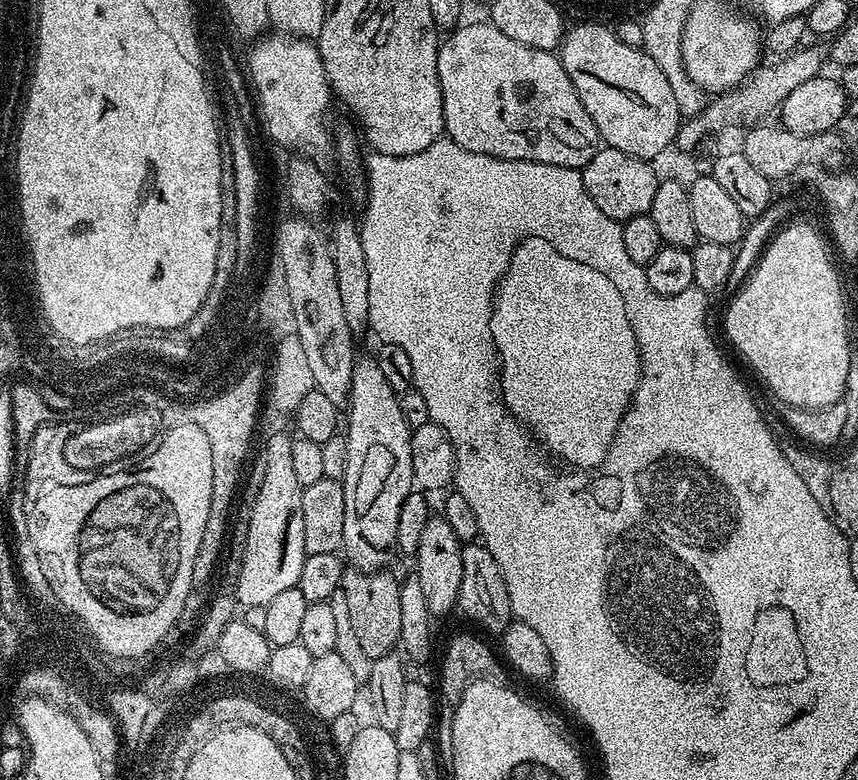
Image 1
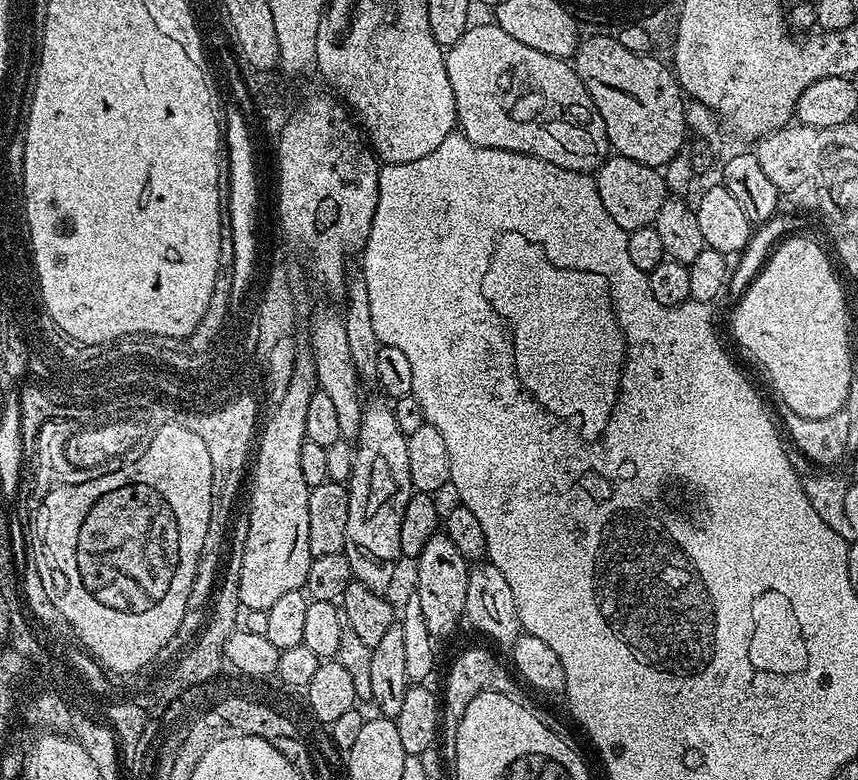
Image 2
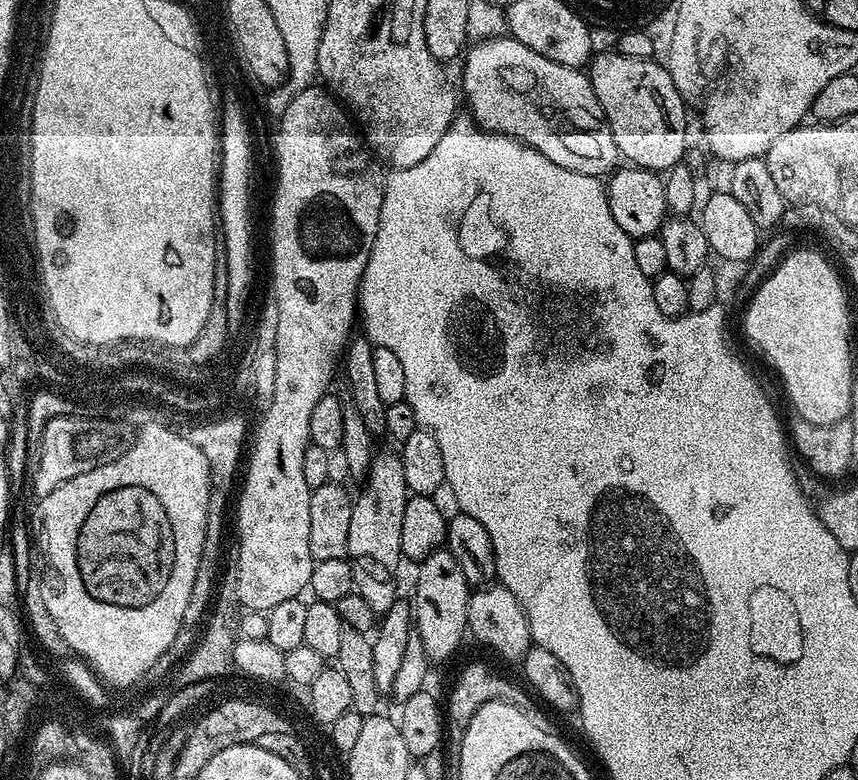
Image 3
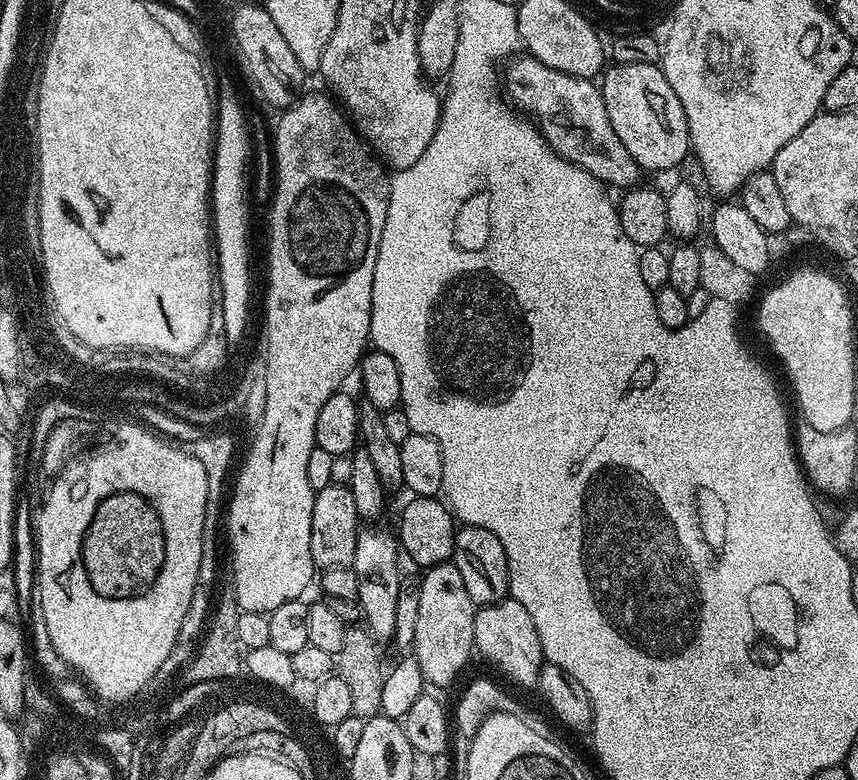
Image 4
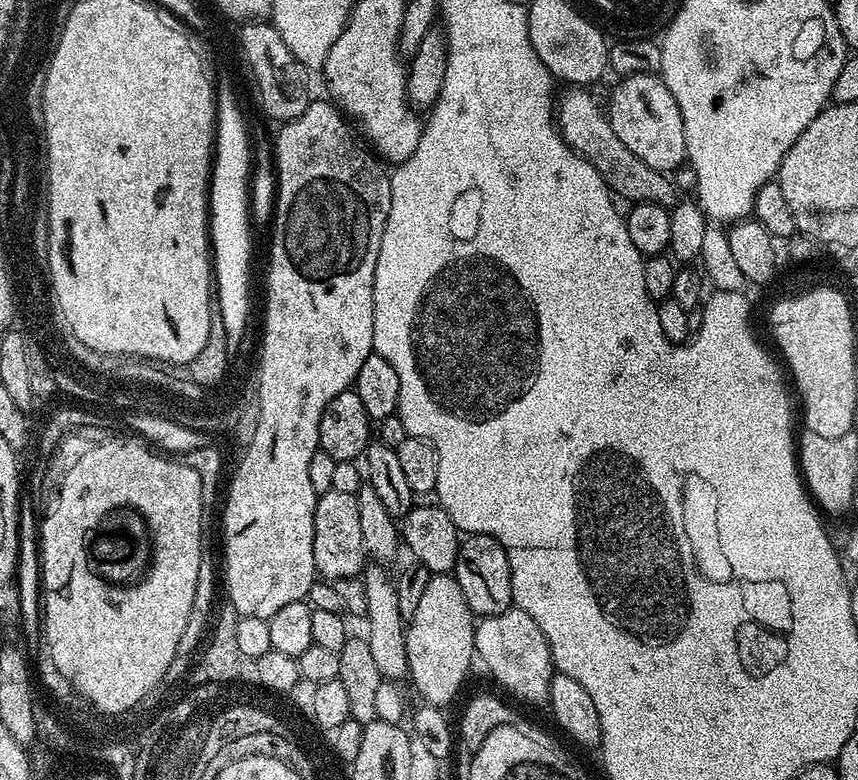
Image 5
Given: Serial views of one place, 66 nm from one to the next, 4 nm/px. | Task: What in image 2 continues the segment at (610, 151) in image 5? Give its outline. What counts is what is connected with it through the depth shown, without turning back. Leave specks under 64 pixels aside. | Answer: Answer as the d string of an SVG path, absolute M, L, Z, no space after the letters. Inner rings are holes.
M488 22L481 28L470 26L466 29L462 38L447 49L444 60L454 94L456 123L470 142L494 150L537 156L554 166L585 174L595 173L608 159L610 145L602 114L598 114L598 106L594 106L582 78L578 78L575 67L567 59L559 60L550 54L542 54L542 50L534 50L510 38L510 34L495 22Z

